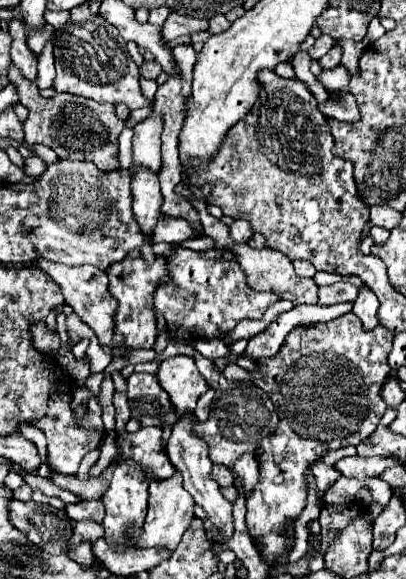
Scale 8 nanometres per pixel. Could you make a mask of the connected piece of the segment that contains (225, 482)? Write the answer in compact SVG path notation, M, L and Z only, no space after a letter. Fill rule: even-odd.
M214 465L210 471L210 477L220 485L220 487L230 487L234 483L234 477L230 473L230 469L226 469L224 465Z

